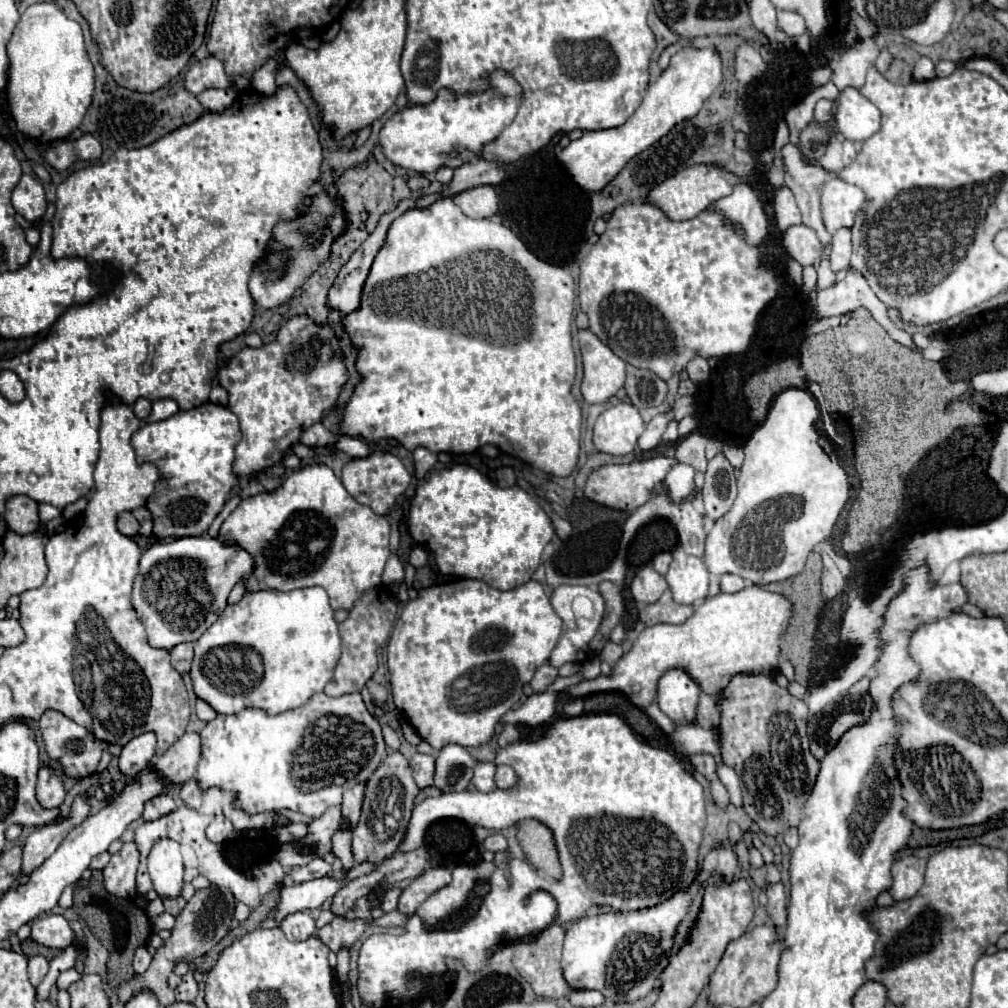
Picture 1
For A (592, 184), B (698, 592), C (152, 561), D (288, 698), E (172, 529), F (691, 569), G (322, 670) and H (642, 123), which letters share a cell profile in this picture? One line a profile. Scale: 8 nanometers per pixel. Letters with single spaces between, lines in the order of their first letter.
A H
B F
C
D G
E

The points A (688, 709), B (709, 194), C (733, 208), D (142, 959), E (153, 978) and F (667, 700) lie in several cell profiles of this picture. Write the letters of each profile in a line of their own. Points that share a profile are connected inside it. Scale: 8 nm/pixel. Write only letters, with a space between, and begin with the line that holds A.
A F
B
C
D
E

